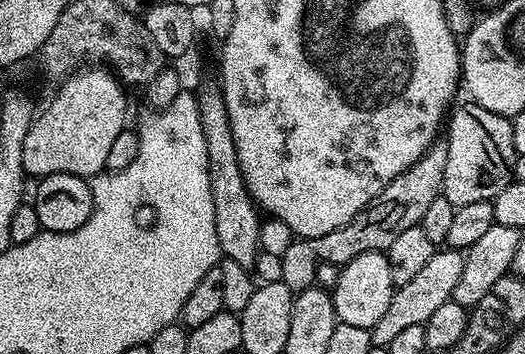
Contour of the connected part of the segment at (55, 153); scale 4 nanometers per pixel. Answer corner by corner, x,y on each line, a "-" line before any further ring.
83,67
70,74
65,81
57,86
58,94
50,101
46,110
35,116
28,135
24,135
24,151
22,152
22,172
41,179
53,173
67,173
77,177
93,179
106,169
108,151
116,135
127,128
126,93
121,81
111,70
105,67

